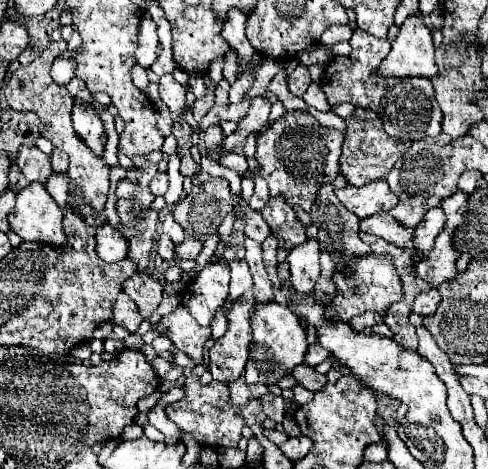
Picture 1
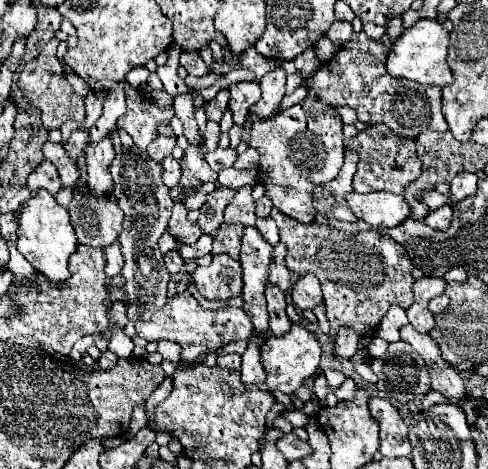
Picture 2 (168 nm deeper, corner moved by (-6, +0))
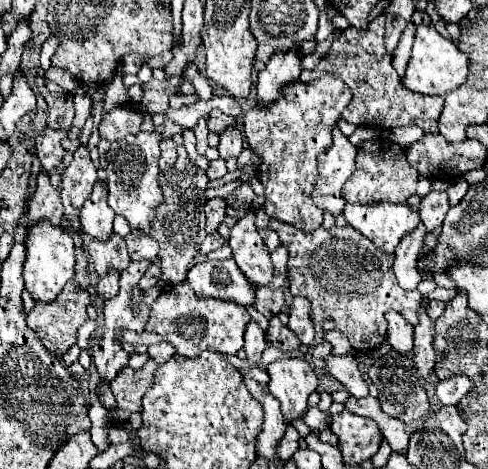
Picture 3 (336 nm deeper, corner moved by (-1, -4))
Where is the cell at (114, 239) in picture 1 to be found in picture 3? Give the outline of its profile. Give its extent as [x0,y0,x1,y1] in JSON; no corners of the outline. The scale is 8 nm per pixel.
[97,269,119,301]

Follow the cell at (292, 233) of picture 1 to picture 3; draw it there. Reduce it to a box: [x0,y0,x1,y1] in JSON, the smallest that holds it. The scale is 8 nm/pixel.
[269,219,421,351]

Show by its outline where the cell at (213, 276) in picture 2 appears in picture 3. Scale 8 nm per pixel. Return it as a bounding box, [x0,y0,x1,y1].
[187,259,255,305]

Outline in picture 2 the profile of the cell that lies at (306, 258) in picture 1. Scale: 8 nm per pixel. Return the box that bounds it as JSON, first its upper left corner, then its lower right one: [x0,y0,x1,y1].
[292,273,322,311]

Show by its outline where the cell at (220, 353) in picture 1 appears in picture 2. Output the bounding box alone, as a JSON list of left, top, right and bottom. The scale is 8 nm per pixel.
[240,225,272,333]

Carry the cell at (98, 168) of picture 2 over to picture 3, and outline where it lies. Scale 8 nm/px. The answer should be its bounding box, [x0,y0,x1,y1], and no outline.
[79,181,115,241]

